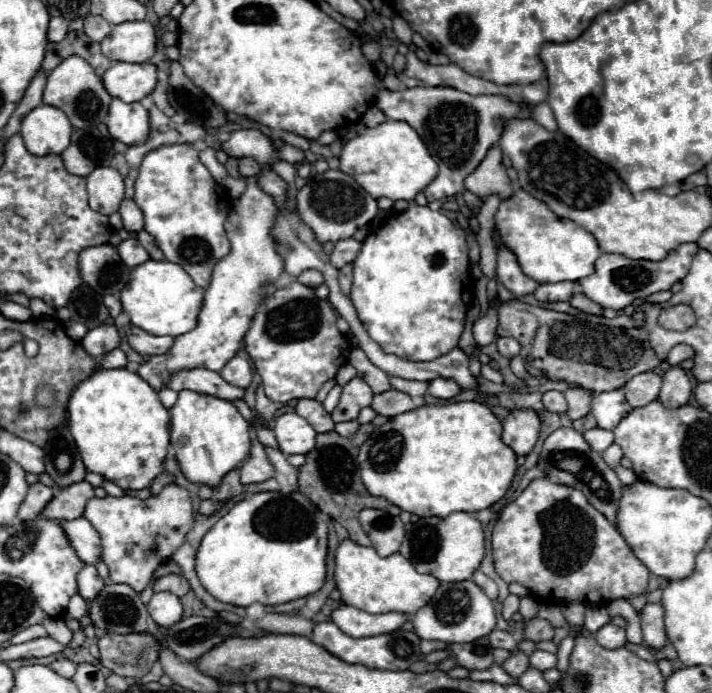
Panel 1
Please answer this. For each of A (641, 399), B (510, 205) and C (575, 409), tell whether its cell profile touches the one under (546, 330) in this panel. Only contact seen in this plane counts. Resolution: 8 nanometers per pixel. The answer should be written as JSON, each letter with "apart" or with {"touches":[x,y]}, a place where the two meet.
{"A":{"touches":[636,375]},"B":"apart","C":{"touches":[581,387]}}

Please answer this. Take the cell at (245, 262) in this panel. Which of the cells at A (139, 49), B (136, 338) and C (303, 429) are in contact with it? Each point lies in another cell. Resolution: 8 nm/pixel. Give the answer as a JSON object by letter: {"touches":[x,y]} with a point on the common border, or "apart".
{"A":"apart","B":{"touches":[163,353]},"C":"apart"}

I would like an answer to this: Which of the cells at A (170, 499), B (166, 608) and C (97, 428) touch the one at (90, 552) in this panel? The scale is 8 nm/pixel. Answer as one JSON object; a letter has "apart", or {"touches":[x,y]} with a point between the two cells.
{"A":{"touches":[97,533]},"B":"apart","C":"apart"}

